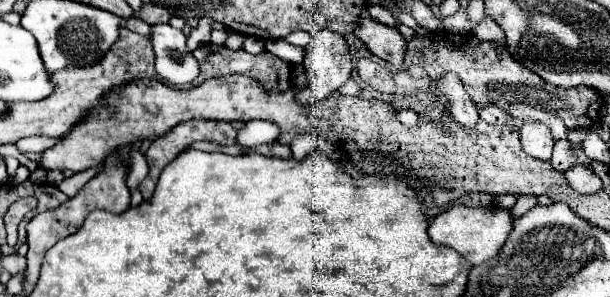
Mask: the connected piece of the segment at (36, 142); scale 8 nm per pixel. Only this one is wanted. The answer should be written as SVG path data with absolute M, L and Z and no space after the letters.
M26 137L16 143L20 153L44 153L46 149L54 147L60 139L58 137Z

